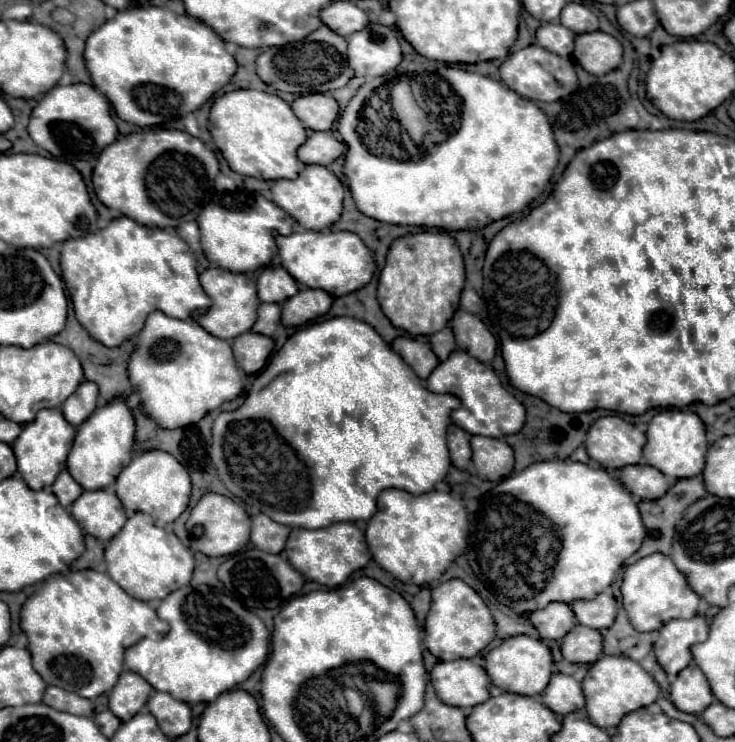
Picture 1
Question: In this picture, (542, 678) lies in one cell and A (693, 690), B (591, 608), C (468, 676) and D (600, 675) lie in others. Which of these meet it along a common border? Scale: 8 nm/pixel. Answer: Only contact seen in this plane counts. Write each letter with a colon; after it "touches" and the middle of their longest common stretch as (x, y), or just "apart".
A: apart
B: apart
C: touches (487, 674)
D: apart

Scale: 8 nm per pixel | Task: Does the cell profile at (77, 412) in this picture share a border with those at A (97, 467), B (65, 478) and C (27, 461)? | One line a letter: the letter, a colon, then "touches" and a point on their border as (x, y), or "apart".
A: touches (88, 416)
B: apart
C: touches (66, 418)

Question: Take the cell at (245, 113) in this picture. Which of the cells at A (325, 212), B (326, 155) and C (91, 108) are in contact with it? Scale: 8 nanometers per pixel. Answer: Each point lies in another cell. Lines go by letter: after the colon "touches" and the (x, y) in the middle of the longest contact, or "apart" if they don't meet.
A: touches (291, 179)
B: touches (297, 151)
C: apart

